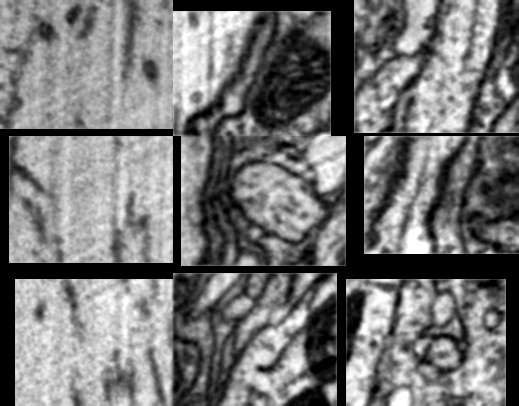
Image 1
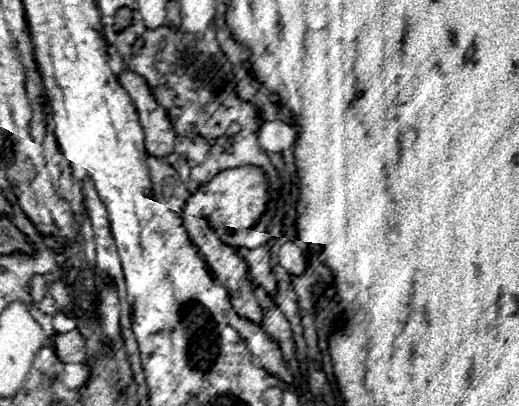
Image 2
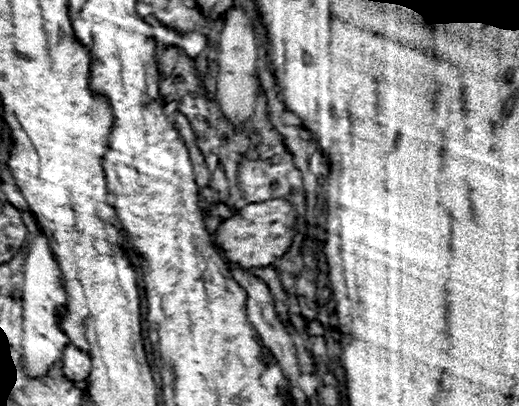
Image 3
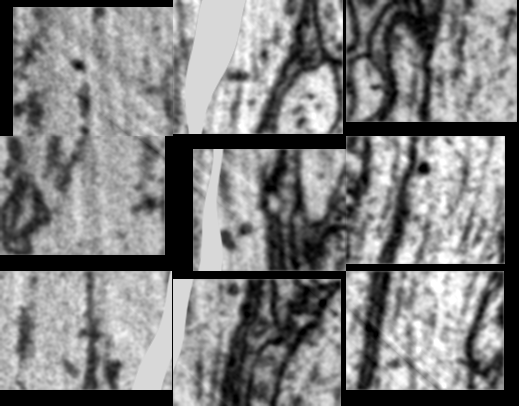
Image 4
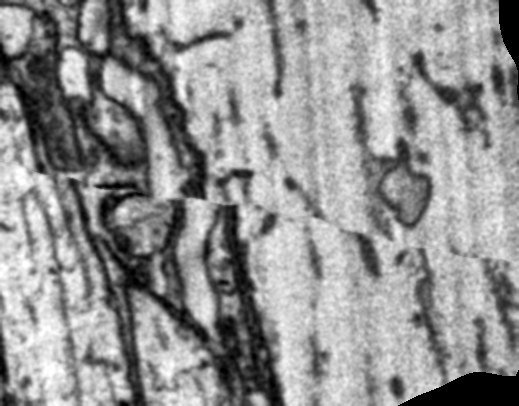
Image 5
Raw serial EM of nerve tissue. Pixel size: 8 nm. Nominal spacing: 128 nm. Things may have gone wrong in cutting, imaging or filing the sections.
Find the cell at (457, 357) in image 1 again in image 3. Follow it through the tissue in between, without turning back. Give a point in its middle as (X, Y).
(76, 365)

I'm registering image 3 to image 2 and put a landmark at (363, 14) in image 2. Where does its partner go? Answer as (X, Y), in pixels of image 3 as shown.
(412, 39)

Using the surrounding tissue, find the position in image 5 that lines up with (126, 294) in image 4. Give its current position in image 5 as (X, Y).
(349, 274)

